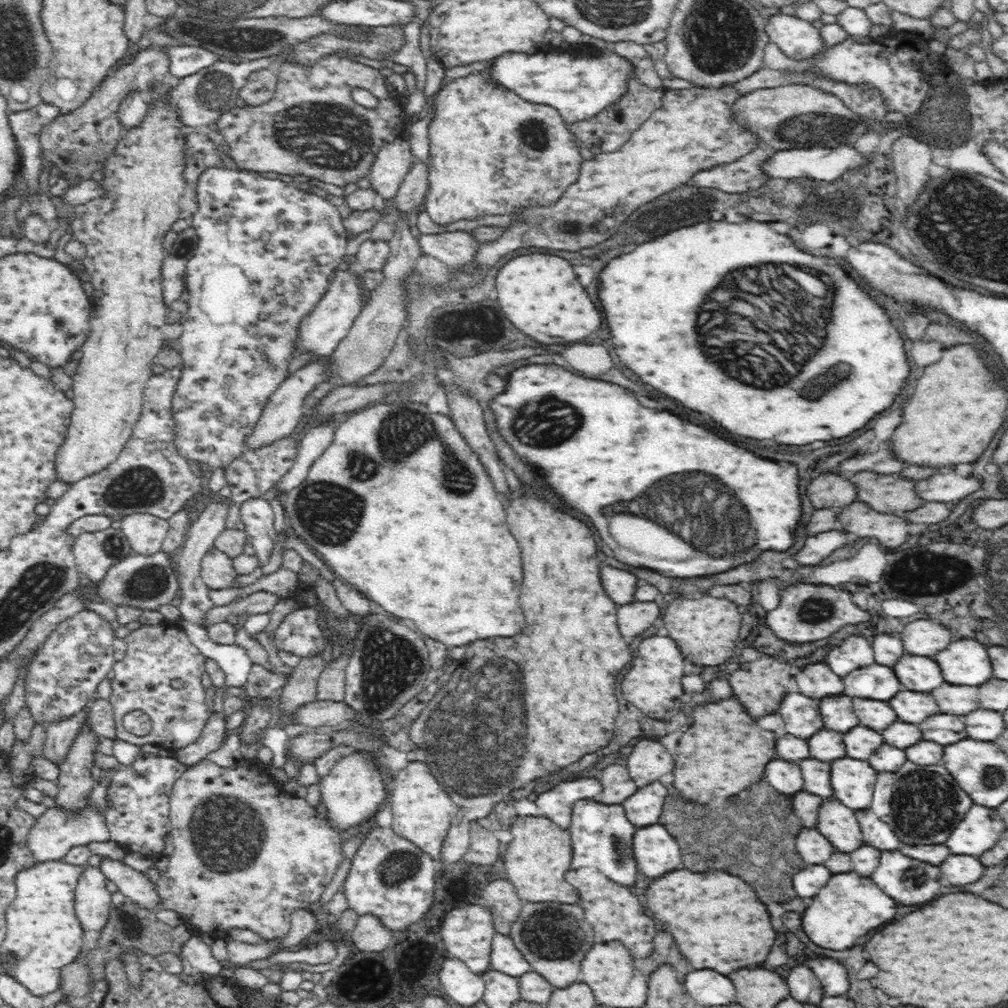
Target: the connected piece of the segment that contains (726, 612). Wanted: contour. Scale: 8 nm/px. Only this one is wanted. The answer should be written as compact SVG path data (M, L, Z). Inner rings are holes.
M704 596L702 600L686 600L686 598L672 600L668 604L668 608L664 610L662 620L664 620L664 628L668 630L668 636L676 640L684 658L688 658L700 666L716 666L716 664L728 662L728 658L732 658L742 616L740 616L736 604L732 604L724 598L716 600L712 596ZM682 610L686 610L686 614L682 614Z

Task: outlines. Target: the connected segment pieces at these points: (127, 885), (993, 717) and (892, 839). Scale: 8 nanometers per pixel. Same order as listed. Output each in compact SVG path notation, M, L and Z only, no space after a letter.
M109 857L103 858L99 868L108 880L117 884L118 891L132 903L154 912L160 909L161 899L147 875Z
M974 710L972 714L962 716L962 720L966 724L968 738L984 742L994 742L1006 727L1002 714L992 710Z
M856 810L855 815L860 822L866 844L878 850L898 850L900 848L900 840L892 832L892 828L886 822L882 822L872 810Z

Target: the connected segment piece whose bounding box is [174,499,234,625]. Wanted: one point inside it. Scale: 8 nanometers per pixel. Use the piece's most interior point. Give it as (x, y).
(194, 601)

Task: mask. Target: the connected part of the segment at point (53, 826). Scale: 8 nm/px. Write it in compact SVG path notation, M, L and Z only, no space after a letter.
M89 797L86 807L77 809L70 813L64 807L48 809L48 811L36 819L36 824L32 826L28 834L28 849L32 851L33 857L38 863L46 860L62 860L68 852L79 845L88 845L92 842L106 842L111 840L109 829L105 821L106 815L103 815L95 803Z

